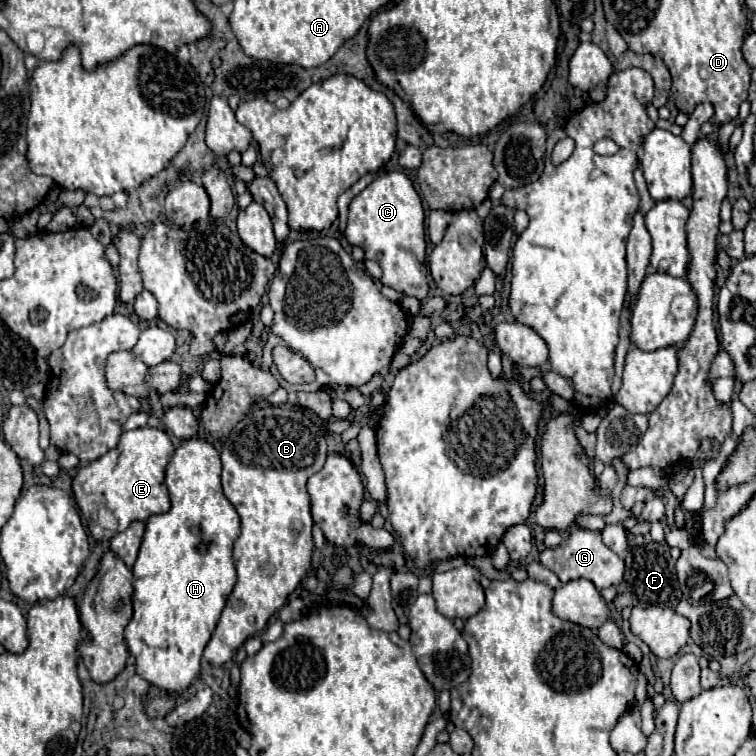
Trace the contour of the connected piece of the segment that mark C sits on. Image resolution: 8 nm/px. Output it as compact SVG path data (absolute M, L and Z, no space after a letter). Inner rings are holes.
M386 172L378 176L372 184L368 184L352 202L348 212L348 226L346 226L346 240L352 246L360 246L364 250L366 260L376 260L382 266L382 278L380 282L384 286L390 286L406 296L414 296L418 300L424 300L428 294L428 266L426 262L426 233L425 214L422 208L422 200L418 192L414 190L410 178L402 172Z

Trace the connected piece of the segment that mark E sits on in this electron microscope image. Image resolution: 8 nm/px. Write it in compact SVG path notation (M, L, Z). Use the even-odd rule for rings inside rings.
M144 426L144 428L136 428L136 430L128 430L128 432L124 432L124 434L122 434L122 438L120 438L120 444L118 444L114 450L108 450L102 458L98 458L98 460L90 462L86 468L80 468L80 470L78 470L78 474L76 474L76 476L74 476L74 480L72 480L72 492L74 492L74 500L76 500L76 504L78 504L80 512L82 512L82 516L84 516L84 518L86 518L86 522L88 522L88 530L90 530L90 534L92 534L92 538L94 538L94 540L98 540L98 542L112 540L112 538L114 538L114 534L116 534L116 532L126 530L130 522L134 522L134 520L148 520L148 518L150 518L150 516L154 516L154 514L162 514L162 512L168 512L168 510L170 510L170 498L168 498L166 484L164 484L164 470L166 470L166 466L168 466L168 462L170 462L172 454L174 454L174 446L172 446L170 436L168 436L164 430L160 430L160 428ZM102 506L104 506L106 510L110 510L110 512L116 516L116 520L118 520L118 530L116 530L116 532L104 530L104 528L100 526L100 522L98 522L98 512L100 512L100 508L102 508Z

